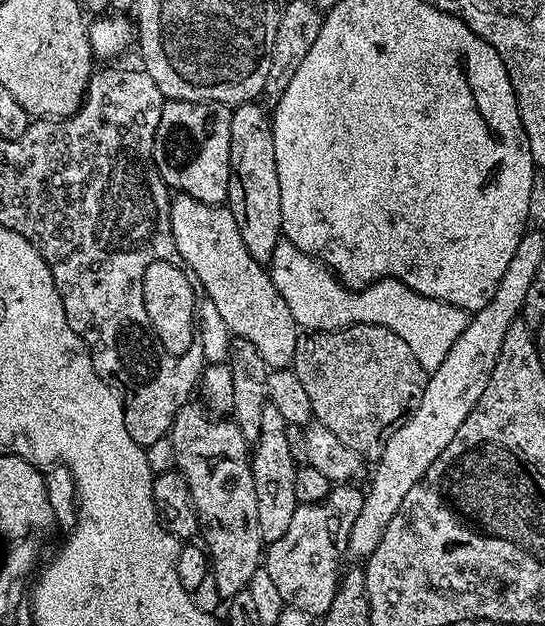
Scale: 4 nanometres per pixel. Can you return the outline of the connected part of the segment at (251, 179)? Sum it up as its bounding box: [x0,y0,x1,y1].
[226,101,282,263]

